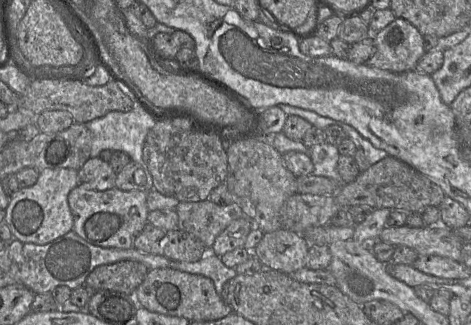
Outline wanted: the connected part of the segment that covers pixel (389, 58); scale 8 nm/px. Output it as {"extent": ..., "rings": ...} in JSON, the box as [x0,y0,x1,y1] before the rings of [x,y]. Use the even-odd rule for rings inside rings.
{"extent":[366,20,425,73],"rings":[[[407,20],[393,22],[373,33],[376,53],[366,65],[393,73],[415,70],[425,54],[423,35]]]}

